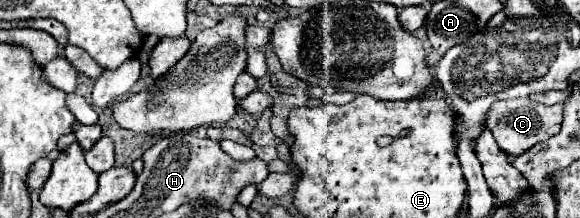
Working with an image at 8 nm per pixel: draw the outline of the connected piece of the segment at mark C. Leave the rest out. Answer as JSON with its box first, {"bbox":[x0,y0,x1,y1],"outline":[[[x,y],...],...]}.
{"bbox":[488,97,564,157],"outline":[[[528,97],[514,99],[514,101],[500,101],[500,103],[492,105],[492,111],[490,111],[490,117],[488,117],[488,129],[492,131],[500,149],[504,153],[516,157],[516,155],[522,155],[528,147],[556,135],[556,131],[560,131],[562,113],[564,113],[562,103],[548,107],[548,105],[532,101]]]}

